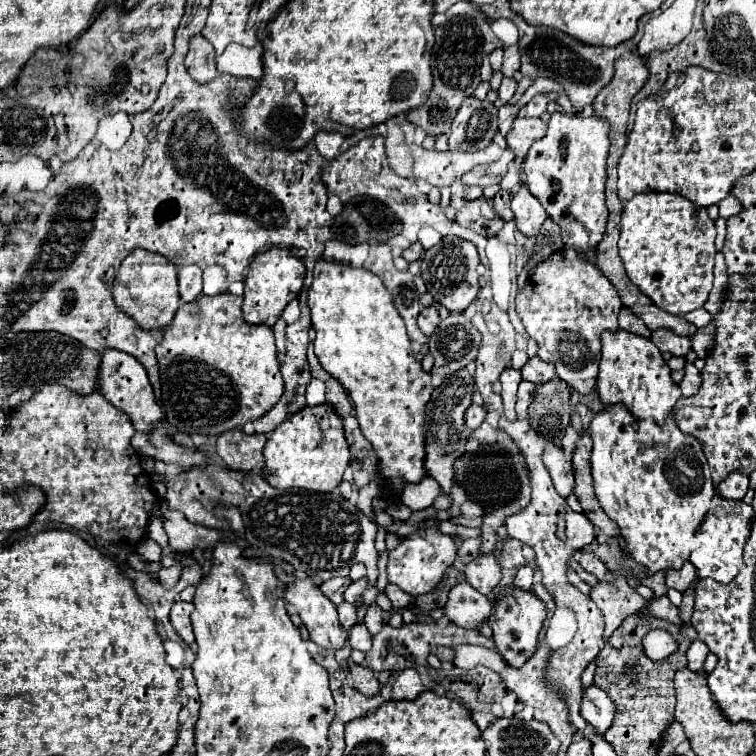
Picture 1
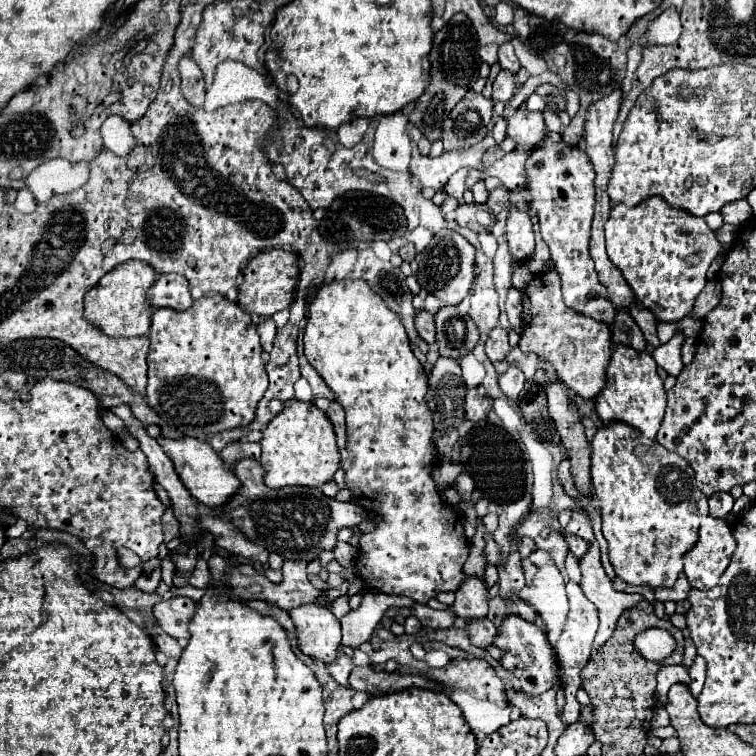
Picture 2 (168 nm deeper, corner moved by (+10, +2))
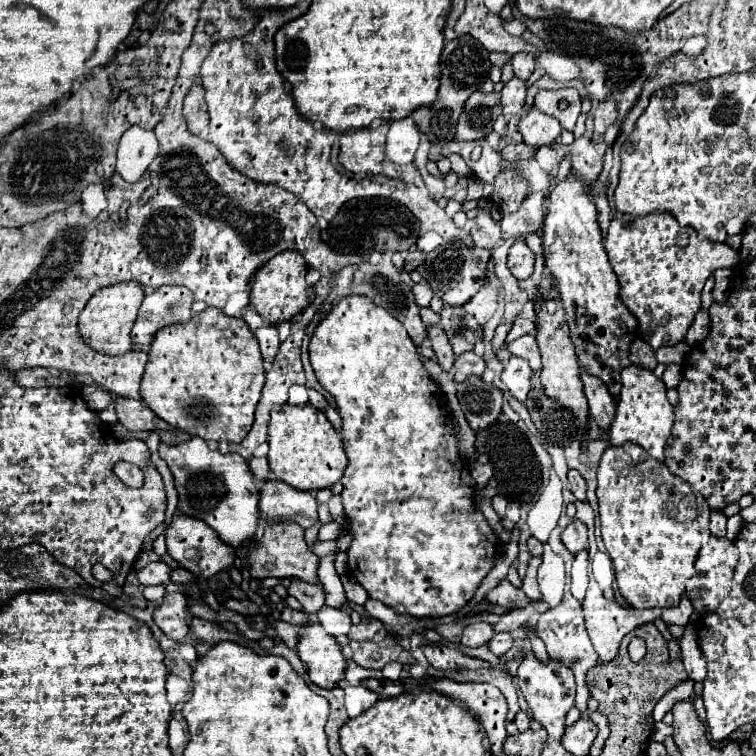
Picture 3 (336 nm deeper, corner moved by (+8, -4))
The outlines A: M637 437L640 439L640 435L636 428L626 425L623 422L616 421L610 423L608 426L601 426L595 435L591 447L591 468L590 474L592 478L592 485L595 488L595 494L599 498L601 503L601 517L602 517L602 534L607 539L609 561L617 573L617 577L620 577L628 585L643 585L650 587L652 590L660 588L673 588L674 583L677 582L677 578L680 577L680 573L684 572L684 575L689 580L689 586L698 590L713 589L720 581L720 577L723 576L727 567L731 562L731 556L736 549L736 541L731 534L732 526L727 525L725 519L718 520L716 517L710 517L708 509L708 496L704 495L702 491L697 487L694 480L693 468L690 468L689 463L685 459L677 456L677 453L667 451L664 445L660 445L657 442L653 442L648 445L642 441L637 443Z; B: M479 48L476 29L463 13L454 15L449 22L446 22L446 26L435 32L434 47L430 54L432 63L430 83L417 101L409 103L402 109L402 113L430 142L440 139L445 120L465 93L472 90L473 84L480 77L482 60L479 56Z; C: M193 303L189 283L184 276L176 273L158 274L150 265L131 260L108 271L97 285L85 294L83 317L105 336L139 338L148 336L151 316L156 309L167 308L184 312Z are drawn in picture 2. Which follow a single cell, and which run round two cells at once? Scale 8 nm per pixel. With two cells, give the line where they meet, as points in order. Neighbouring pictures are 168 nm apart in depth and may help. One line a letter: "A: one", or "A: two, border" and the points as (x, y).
A: two, border (709, 516), (698, 529), (697, 538), (692, 547), (681, 558), (684, 571)
B: one
C: two, border (158, 274), (145, 292), (145, 303), (152, 311)

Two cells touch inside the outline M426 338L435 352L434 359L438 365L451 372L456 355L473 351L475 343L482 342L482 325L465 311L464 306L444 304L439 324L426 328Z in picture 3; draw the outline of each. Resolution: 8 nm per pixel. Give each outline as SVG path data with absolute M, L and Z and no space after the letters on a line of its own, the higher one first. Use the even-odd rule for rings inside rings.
M444 304L438 324L445 330L455 355L473 351L477 341L482 342L482 325L465 311L464 306L450 307Z
M438 324L431 325L431 327L426 328L426 338L429 339L429 347L435 352L434 359L438 365L444 371L453 371L456 355L453 353L445 330Z

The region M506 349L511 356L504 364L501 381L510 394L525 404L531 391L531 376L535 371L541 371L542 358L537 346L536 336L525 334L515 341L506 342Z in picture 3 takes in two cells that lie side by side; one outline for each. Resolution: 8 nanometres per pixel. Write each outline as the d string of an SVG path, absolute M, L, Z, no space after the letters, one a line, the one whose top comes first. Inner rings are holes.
M525 334L515 341L506 342L506 349L509 350L511 356L519 356L520 359L525 360L533 372L541 371L542 358L535 335Z
M519 356L510 357L501 374L501 381L510 394L525 404L529 391L531 391L531 376L533 370L529 367L525 360Z

